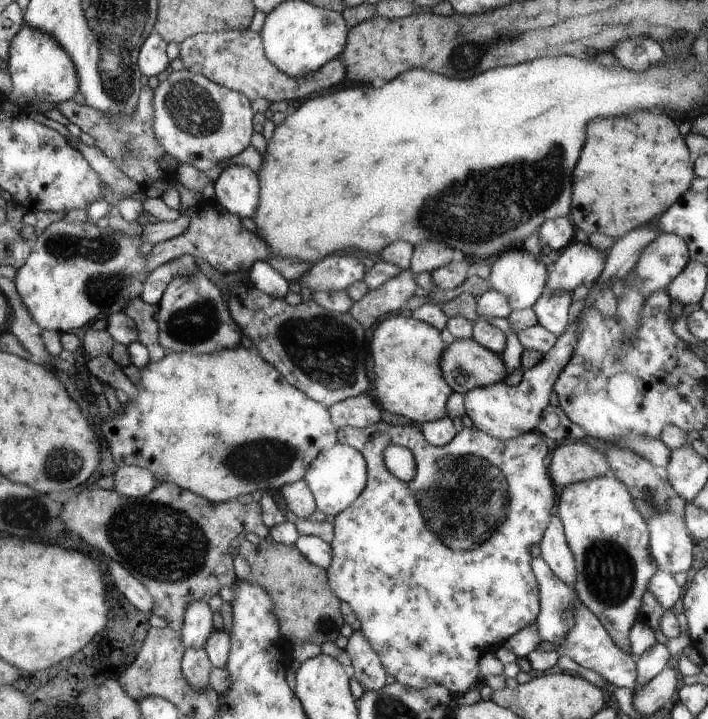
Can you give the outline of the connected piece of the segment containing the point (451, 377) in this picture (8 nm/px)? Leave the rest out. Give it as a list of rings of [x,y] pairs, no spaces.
[[[454,338],[450,344],[446,344],[444,354],[442,354],[441,369],[446,384],[453,388],[453,392],[462,395],[470,392],[472,388],[481,388],[482,386],[502,382],[508,376],[502,354],[491,352],[485,346],[477,344],[473,339]]]

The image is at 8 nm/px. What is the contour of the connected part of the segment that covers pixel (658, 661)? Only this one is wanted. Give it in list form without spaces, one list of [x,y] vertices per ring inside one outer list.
[[[656,644],[654,648],[644,652],[637,658],[638,686],[632,689],[632,696],[636,696],[646,684],[653,680],[664,668],[671,664],[671,655],[664,644]]]

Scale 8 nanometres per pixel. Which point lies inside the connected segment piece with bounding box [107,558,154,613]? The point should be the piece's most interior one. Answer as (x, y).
(129, 586)

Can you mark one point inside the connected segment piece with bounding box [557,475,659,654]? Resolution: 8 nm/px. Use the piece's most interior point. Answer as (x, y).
(606, 532)

